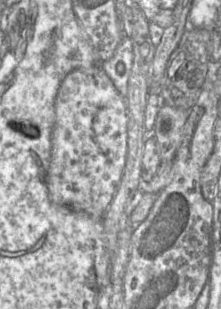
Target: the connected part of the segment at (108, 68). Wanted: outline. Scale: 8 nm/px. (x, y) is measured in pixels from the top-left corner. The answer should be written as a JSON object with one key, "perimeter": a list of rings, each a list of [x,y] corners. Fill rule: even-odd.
{"perimeter":[[[123,36],[114,54],[101,63],[103,70],[125,100],[133,59],[133,43],[128,36]]]}

